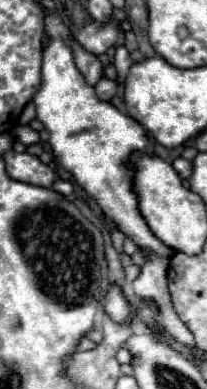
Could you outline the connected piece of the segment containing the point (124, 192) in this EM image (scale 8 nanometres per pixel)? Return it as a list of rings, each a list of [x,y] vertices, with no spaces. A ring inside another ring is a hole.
[[[46,16],[46,34],[50,36],[50,44],[42,50],[42,82],[32,102],[36,106],[36,118],[50,134],[48,142],[54,158],[76,178],[78,186],[98,202],[104,216],[112,220],[138,250],[140,246],[148,246],[148,250],[160,250],[164,258],[172,258],[174,252],[148,228],[138,210],[138,196],[134,192],[136,170],[132,168],[130,158],[134,152],[150,154],[152,142],[134,118],[122,114],[114,104],[100,100],[94,86],[84,82],[84,76],[74,64],[72,50],[66,46],[70,30],[58,16]]]

